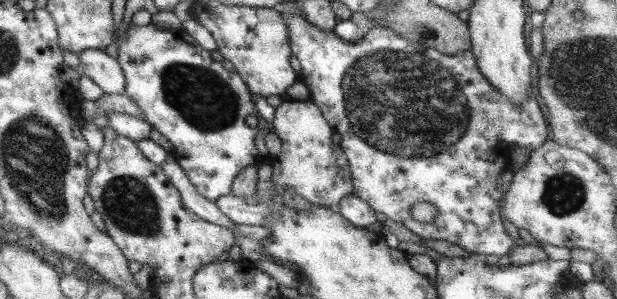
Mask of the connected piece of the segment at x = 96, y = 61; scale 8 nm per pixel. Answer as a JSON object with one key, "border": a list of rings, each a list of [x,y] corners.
{"border":[[[86,49],[79,52],[81,74],[96,83],[104,93],[123,94],[125,78],[120,65],[104,50]]]}

